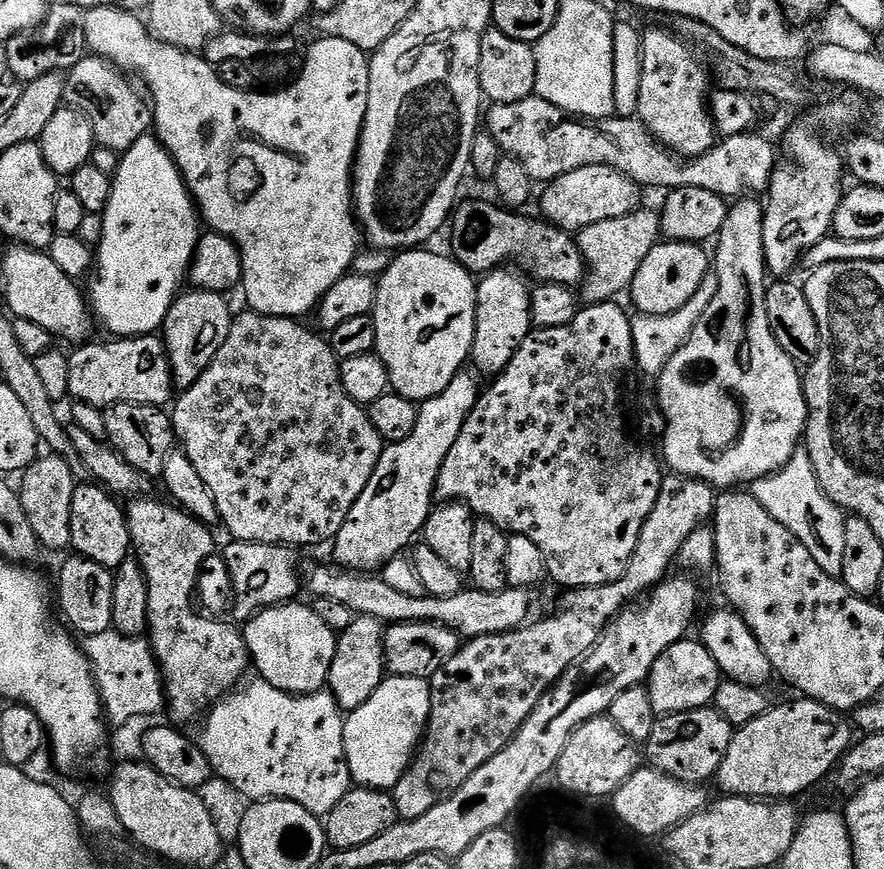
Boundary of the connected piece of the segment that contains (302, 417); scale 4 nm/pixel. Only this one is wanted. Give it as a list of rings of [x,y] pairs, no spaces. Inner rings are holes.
[[[251,310],[243,311],[237,311],[233,315],[230,334],[226,334],[226,342],[222,342],[218,354],[214,354],[214,362],[206,366],[194,386],[179,393],[170,412],[172,430],[176,433],[179,447],[188,455],[190,462],[194,462],[194,470],[198,470],[210,494],[214,494],[214,506],[218,506],[220,524],[229,532],[232,540],[282,544],[295,546],[300,550],[310,547],[311,544],[335,541],[338,530],[342,530],[342,526],[348,521],[350,510],[354,510],[354,502],[358,502],[362,490],[366,490],[366,482],[370,482],[370,474],[374,474],[378,458],[382,458],[386,447],[384,439],[378,434],[378,430],[374,430],[374,422],[370,422],[367,407],[354,402],[354,398],[346,394],[340,377],[340,361],[332,352],[331,343],[319,331],[316,333],[303,328],[300,325],[303,323],[291,316],[267,316]]]

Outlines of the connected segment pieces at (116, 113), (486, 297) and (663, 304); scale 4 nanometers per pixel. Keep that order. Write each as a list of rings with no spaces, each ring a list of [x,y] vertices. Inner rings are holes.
[[[85,54],[64,77],[65,105],[90,118],[90,126],[94,126],[94,138],[99,147],[121,154],[134,146],[138,138],[149,135],[153,127],[149,97],[131,82],[115,64],[95,54]]]
[[[505,266],[481,275],[476,286],[476,321],[470,360],[473,365],[476,363],[475,371],[485,372],[488,378],[495,378],[505,372],[518,346],[522,346],[534,328],[532,288],[519,271],[511,272],[510,269],[511,267]]]
[[[677,240],[656,244],[654,250],[646,254],[638,274],[634,274],[630,297],[632,296],[632,304],[636,307],[635,311],[649,318],[662,318],[686,306],[686,302],[690,302],[691,296],[698,291],[698,286],[702,286],[702,278],[706,278],[710,270],[710,256],[704,250],[701,245]]]

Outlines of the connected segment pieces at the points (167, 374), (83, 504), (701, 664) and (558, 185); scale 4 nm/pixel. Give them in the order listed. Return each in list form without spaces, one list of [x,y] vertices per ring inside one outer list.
[[[159,335],[108,338],[105,344],[92,343],[84,342],[73,347],[76,349],[68,356],[68,396],[73,401],[89,404],[101,410],[112,408],[116,404],[145,404],[164,408],[173,403],[172,367],[168,361],[164,341]]]
[[[95,482],[81,483],[74,490],[74,502],[70,506],[70,538],[70,548],[75,555],[98,562],[98,566],[109,570],[129,559],[132,552],[128,518],[121,501]]]
[[[685,638],[670,646],[670,650],[666,650],[662,658],[654,662],[646,687],[656,713],[669,716],[675,712],[709,707],[715,701],[721,682],[720,667],[718,662],[714,662],[714,658],[710,658],[710,650],[706,650],[706,646],[699,639]]]
[[[582,166],[578,170],[570,170],[570,174],[547,181],[545,188],[548,189],[538,196],[539,215],[555,228],[573,234],[580,233],[586,226],[594,226],[594,222],[622,218],[637,211],[642,204],[640,185],[610,166]]]

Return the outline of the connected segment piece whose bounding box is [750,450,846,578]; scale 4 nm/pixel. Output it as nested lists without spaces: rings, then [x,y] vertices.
[[[798,450],[790,458],[790,462],[786,462],[786,466],[760,480],[753,480],[750,491],[752,497],[766,506],[771,516],[778,518],[778,522],[782,522],[782,526],[786,526],[786,530],[790,530],[790,534],[794,534],[794,538],[798,538],[798,542],[802,542],[802,546],[810,550],[814,562],[818,562],[818,566],[822,566],[826,574],[840,577],[842,553],[846,551],[846,513],[843,508],[830,502],[830,498],[822,490],[807,451]]]

